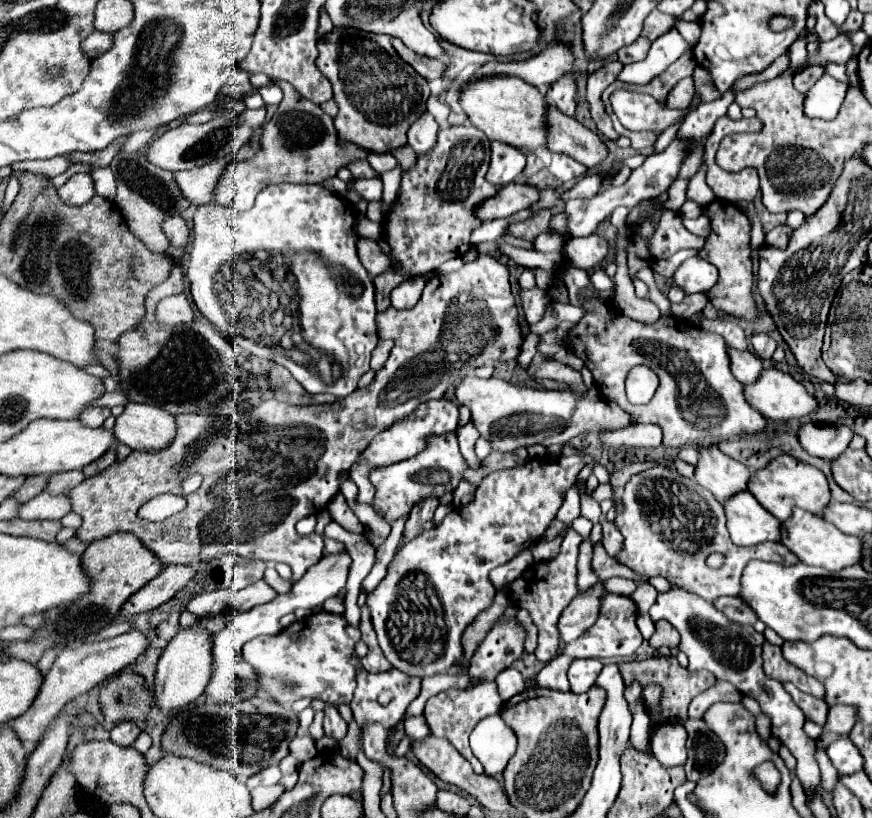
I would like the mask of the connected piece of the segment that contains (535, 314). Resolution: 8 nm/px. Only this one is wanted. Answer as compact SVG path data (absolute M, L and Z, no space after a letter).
M540 288L522 290L522 308L530 324L536 324L544 316L544 306L548 302L550 302L550 296L546 290L540 290Z

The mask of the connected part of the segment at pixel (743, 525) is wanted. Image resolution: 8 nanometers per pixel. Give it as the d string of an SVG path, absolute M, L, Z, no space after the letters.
M748 490L736 492L722 502L726 512L726 528L736 546L752 546L766 540L780 542L780 520L756 504Z

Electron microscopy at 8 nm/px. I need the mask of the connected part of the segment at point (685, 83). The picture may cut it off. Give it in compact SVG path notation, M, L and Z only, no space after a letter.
M684 78L668 94L666 106L668 108L680 108L680 110L684 110L684 108L688 108L692 96L694 96L694 82L692 82L692 78Z

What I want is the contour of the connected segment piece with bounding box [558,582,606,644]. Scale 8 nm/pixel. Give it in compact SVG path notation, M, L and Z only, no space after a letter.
M598 582L592 590L576 596L568 608L562 612L558 620L558 632L560 632L560 644L568 644L576 640L582 632L586 632L598 616L598 604L600 596L604 596L602 582Z

